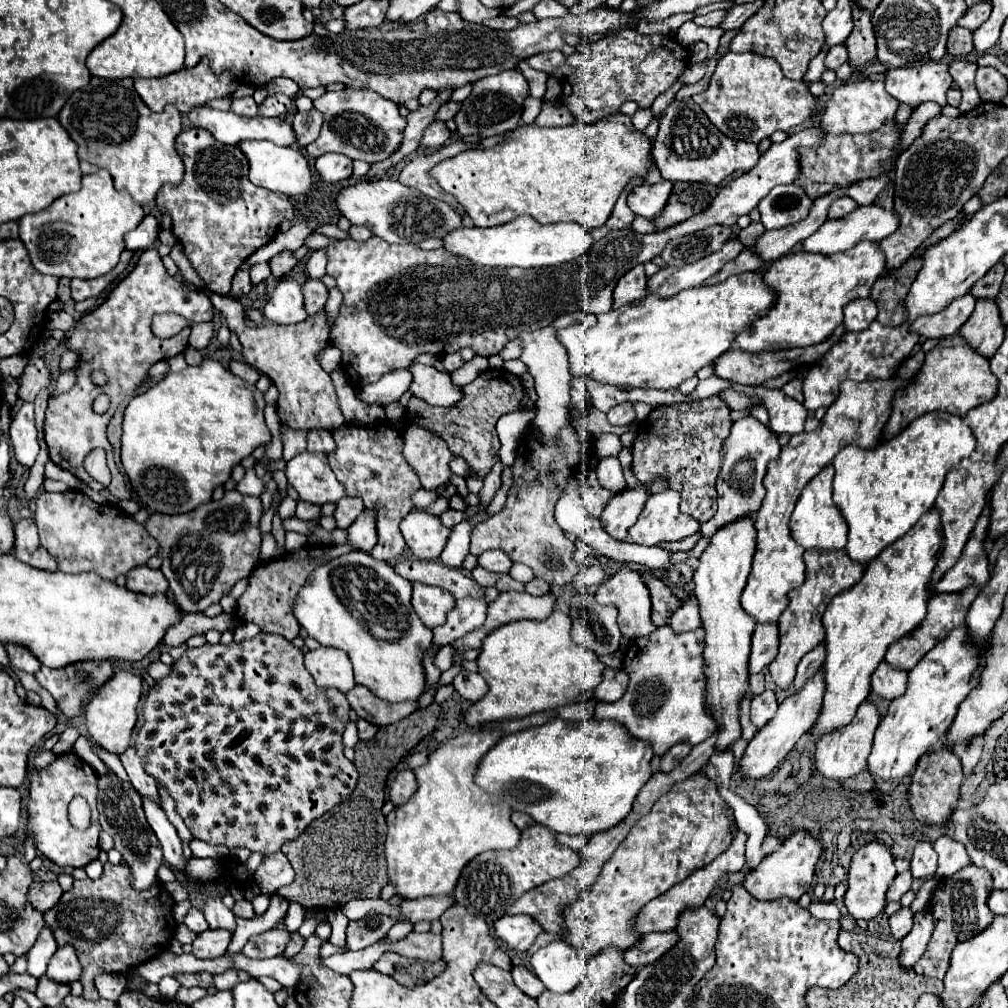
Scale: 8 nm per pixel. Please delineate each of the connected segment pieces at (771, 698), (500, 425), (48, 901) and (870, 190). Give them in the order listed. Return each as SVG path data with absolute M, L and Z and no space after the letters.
M763 691L761 695L755 695L751 699L751 723L757 729L767 725L769 719L773 719L775 711L777 711L777 699L773 691Z
M519 409L519 411L503 415L497 421L497 433L499 433L499 441L501 441L501 465L503 465L503 469L507 469L507 467L513 465L517 447L521 443L521 437L527 431L527 425L535 417L535 413L537 413L537 409L529 409L529 411Z
M39 881L39 883L31 883L27 899L37 911L45 913L61 899L61 895L63 895L63 891L61 891L59 883L41 883Z
M881 175L877 179L863 179L863 181L857 181L853 183L849 189L847 189L847 197L851 197L853 201L857 201L859 205L871 205L875 201L875 197L885 189L887 181L889 181L891 175Z

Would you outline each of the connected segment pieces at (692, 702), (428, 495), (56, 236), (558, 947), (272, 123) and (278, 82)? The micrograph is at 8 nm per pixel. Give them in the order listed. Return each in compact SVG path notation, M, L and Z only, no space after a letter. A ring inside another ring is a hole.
M669 625L657 627L649 637L635 639L621 667L629 675L629 687L619 701L597 703L595 719L619 721L633 737L649 741L655 749L655 757L661 757L677 743L703 743L717 729L715 719L705 713L703 641L703 629L673 633Z
M421 487L421 489L417 489L417 493L411 497L413 505L415 505L415 507L419 507L419 509L433 505L433 503L435 503L435 499L437 499L437 493L435 493L435 491L427 491L427 489L423 489L423 487Z
M99 169L83 177L81 191L59 197L45 211L21 217L19 237L39 273L69 279L95 279L109 273L119 263L119 255L125 249L123 235L135 229L143 217L143 207L127 193L119 193L113 187L111 175Z
M553 941L531 955L533 973L549 991L567 993L577 987L585 975L585 963L579 959L577 951L563 941Z
M197 107L193 109L185 121L191 125L191 127L201 127L201 129L207 129L213 137L217 137L217 141L225 143L225 145L237 145L239 141L243 139L253 139L253 141L259 141L259 139L265 139L265 141L271 141L275 145L281 145L281 147L289 147L297 141L297 133L295 129L283 121L283 119L265 119L265 117L241 117L233 111L219 111L219 109L209 109L209 107Z
M273 79L267 87L269 87L269 93L283 93L291 99L299 95L299 87L291 79Z

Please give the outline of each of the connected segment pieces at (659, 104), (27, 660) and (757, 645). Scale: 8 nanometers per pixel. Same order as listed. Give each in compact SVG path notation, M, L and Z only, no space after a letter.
M677 81L677 83L673 83L665 93L661 93L655 101L653 101L653 107L651 107L651 111L653 111L653 117L659 117L659 115L663 115L663 111L665 111L665 107L675 99L675 95L677 95L677 91L683 87L685 83L681 83L681 81Z
M5 645L9 661L13 667L23 669L27 673L37 673L41 669L41 661L37 661L37 657L33 657L33 653L29 653L29 649L21 647L21 645Z
M759 623L753 633L749 673L761 673L763 667L767 667L775 659L777 647L779 647L777 623L769 623L769 625Z

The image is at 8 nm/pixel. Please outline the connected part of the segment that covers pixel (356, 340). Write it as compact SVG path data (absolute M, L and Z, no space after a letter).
M815 127L791 135L783 143L773 143L769 151L761 155L757 167L723 187L703 213L685 223L681 221L681 225L673 225L673 229L649 235L627 235L627 229L609 231L607 237L589 247L589 253L557 267L489 269L473 265L469 259L457 257L445 249L423 251L413 243L391 245L379 237L367 241L337 241L325 249L329 257L327 273L335 277L337 289L343 293L329 343L341 349L343 371L351 385L361 389L363 385L375 383L385 373L407 367L421 353L443 357L471 347L477 355L491 357L501 353L519 333L547 327L565 313L607 313L611 311L611 293L617 281L633 269L633 265L657 257L673 237L697 233L711 225L735 225L737 219L749 215L775 185L793 183L797 179L799 159L795 147L819 147L823 135L825 133Z

